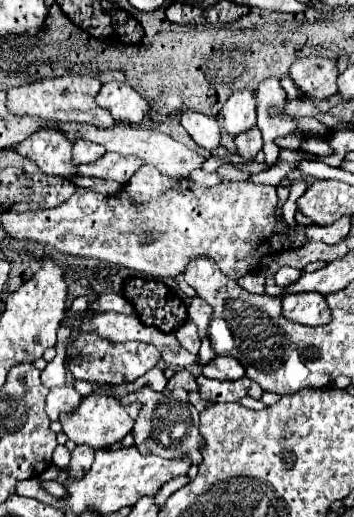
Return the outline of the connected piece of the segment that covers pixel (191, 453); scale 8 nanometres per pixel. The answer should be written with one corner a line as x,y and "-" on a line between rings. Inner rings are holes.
141,389
141,391
131,393
125,399
121,399
123,405
129,405
133,401
141,401
141,405
143,405
141,415
137,417
135,427
133,427
135,447
143,455
153,453
153,455
159,455
165,459
189,457
193,465
201,463
203,437
199,433
199,415
191,403
181,403
171,393
153,393
149,389

